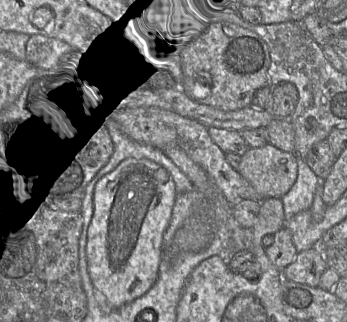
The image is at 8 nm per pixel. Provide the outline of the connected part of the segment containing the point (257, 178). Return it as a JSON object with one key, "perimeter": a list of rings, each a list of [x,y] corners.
{"perimeter":[[[267,143],[258,148],[250,148],[241,156],[238,173],[256,190],[260,198],[280,198],[294,185],[298,175],[297,155],[282,151]]]}

